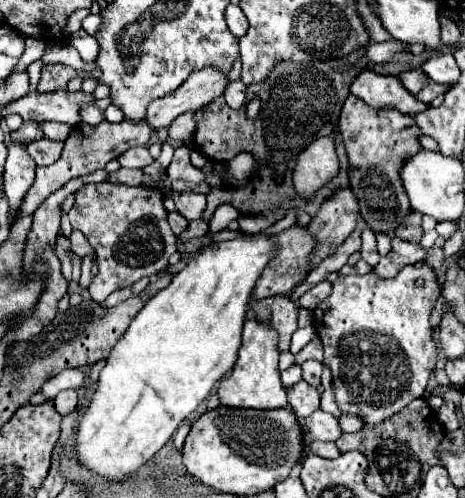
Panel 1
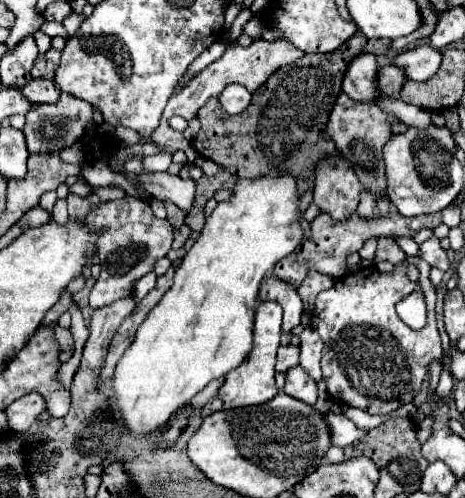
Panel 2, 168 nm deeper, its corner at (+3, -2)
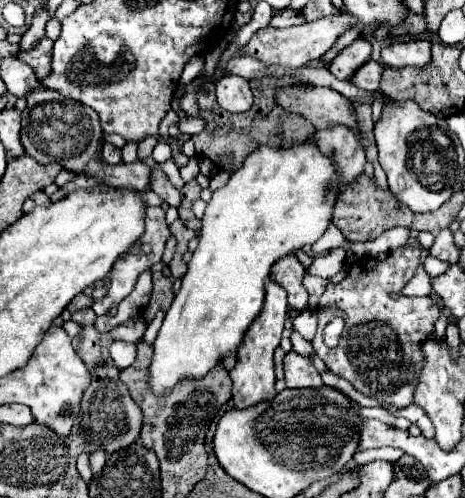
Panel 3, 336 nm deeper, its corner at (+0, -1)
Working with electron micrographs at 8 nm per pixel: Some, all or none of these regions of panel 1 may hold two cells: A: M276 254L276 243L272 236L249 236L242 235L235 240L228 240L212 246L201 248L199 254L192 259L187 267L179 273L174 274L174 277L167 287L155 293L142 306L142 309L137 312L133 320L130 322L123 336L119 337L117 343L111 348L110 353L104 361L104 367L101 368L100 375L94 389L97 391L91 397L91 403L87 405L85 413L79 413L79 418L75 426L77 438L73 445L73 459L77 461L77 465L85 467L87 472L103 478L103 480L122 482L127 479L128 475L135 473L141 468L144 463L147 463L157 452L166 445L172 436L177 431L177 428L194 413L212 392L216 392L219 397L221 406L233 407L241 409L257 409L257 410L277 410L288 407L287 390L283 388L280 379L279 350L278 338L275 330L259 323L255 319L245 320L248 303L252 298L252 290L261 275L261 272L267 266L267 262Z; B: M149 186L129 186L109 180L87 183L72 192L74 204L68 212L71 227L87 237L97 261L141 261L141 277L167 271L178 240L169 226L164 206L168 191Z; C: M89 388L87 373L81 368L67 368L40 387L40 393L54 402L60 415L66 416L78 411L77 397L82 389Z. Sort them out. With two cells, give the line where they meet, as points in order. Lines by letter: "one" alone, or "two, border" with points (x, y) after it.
A: two, border (246, 320), (241, 330), (241, 341), (237, 358), (232, 368), (216, 384), (214, 391)
B: one
C: two, border (79, 394), (73, 388), (68, 388), (62, 390), (53, 401)

